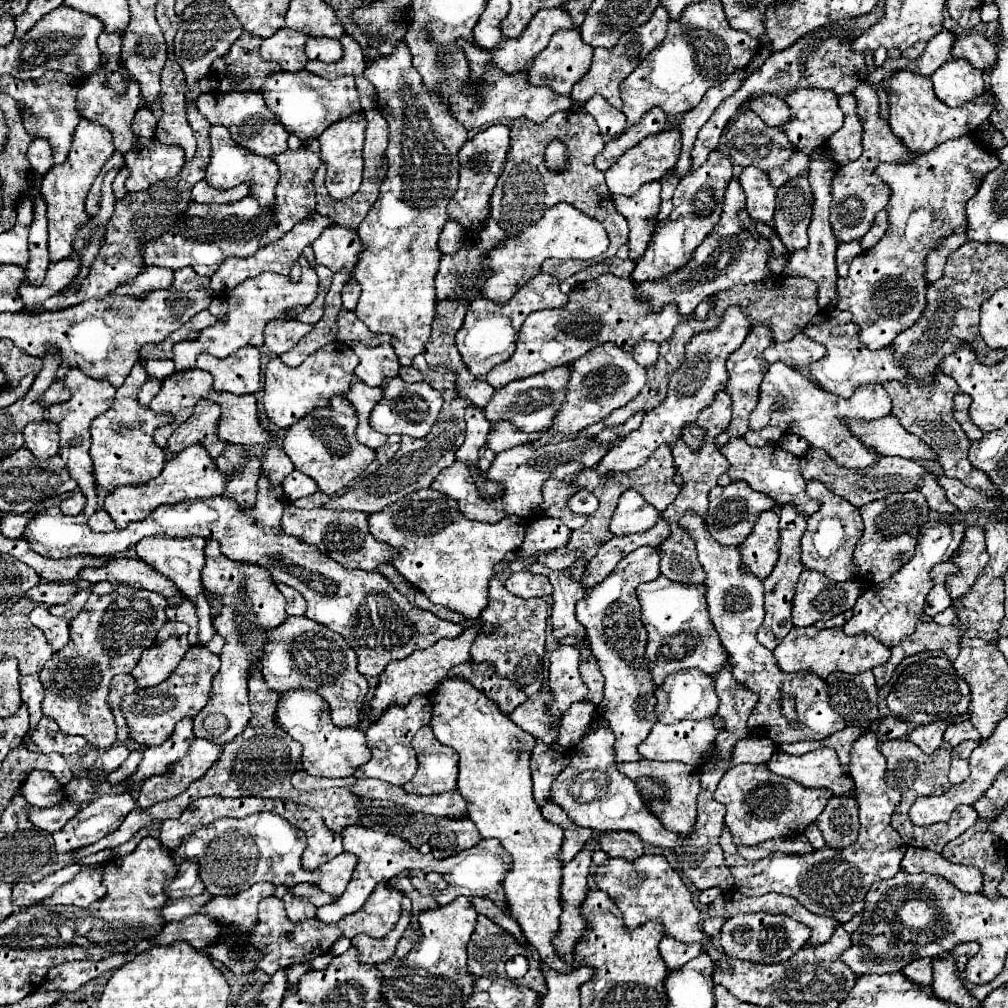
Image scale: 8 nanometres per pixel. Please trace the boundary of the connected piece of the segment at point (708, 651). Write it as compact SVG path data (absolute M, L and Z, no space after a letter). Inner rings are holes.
M660 575L654 581L642 583L636 591L642 607L642 623L648 631L646 659L656 685L662 685L670 673L682 669L702 669L706 675L714 677L728 661L728 651L722 647L714 625L710 623L706 611L706 587L672 581Z

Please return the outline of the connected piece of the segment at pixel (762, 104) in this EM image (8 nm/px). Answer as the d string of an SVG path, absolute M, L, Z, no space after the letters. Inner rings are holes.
M762 95L754 99L750 109L756 111L768 127L782 127L782 123L790 117L790 107L786 107L786 103L776 95Z

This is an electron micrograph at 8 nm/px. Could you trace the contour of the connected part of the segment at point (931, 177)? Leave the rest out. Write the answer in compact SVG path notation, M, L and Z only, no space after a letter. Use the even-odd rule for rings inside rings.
M968 135L944 141L940 147L932 149L930 153L916 155L910 161L904 163L880 163L876 167L878 177L890 187L890 203L886 205L888 211L888 229L884 237L868 251L858 255L850 263L848 277L838 277L836 289L838 289L838 301L836 309L850 311L852 321L860 327L860 341L870 349L880 349L886 345L892 345L896 335L912 327L924 307L926 307L926 281L924 281L924 259L930 253L930 249L936 247L946 235L956 231L958 227L966 227L966 201L976 195L978 185L974 183L974 175L980 175L980 181L984 175L998 167L996 153L986 153L980 149Z

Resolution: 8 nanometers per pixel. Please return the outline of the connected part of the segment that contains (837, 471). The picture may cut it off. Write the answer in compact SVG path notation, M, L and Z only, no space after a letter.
M810 447L802 457L800 457L800 471L804 475L804 479L818 479L822 481L832 493L844 497L846 501L850 501L854 507L866 505L870 501L876 499L884 499L886 495L892 493L906 493L906 491L920 491L922 487L922 475L928 473L928 469L924 465L920 465L918 461L910 461L910 459L898 459L898 457L882 457L874 467L866 469L866 471L848 471L848 469L840 469L822 449L818 447Z

